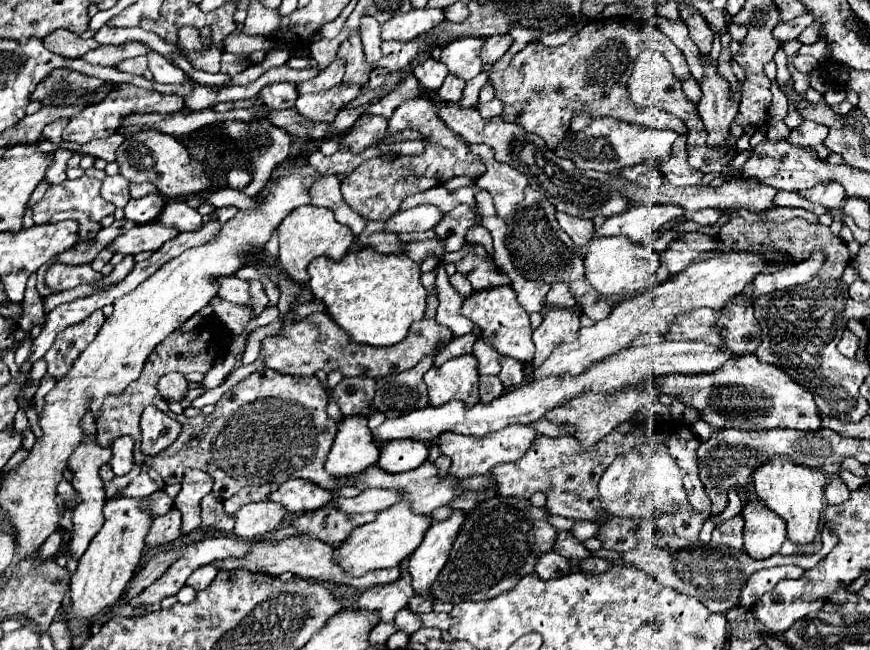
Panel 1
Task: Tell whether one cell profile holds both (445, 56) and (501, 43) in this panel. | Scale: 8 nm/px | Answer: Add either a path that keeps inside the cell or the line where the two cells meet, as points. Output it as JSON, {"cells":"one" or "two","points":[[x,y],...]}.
{"cells":"two","points":[[485,38],[485,43],[482,47],[481,52],[481,58],[483,59],[483,62],[485,64]]}

